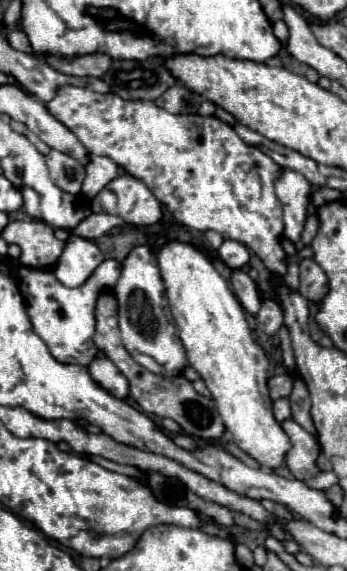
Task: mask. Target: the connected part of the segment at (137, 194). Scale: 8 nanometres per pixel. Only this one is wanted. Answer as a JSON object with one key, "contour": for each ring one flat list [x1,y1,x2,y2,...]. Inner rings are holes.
{"contour":[[123,174,111,180,107,186,119,198,115,214,123,222,149,226,161,218,161,204,155,200,151,190,141,180,131,178,129,174]]}

